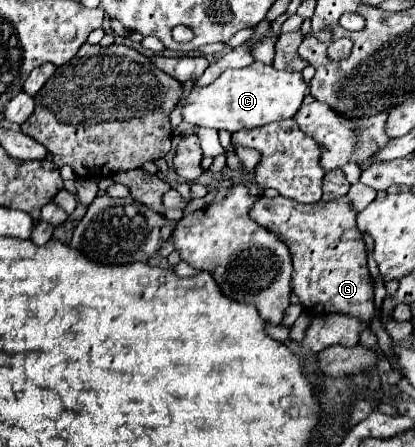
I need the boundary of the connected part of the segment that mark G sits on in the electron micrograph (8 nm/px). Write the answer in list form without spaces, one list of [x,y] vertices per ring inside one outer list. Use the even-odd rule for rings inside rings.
[[[261,197],[251,219],[261,227],[277,233],[293,255],[293,293],[307,309],[315,307],[315,315],[345,313],[371,321],[375,317],[373,285],[369,281],[367,253],[361,231],[355,227],[355,213],[347,197],[301,205],[287,197]]]

